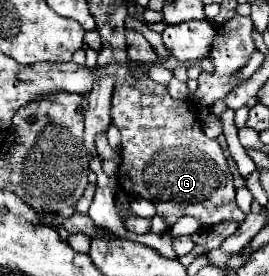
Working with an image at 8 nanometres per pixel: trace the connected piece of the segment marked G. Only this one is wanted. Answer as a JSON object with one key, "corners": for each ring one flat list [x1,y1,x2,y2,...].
{"corners":[[126,28,126,42,128,42,128,68,132,68,132,76,126,80,116,82,114,92,112,92,112,124,120,130,122,134,122,152,120,152,120,166,116,172,120,188,128,196,140,196,146,200,152,200,158,216,164,218,168,228,172,228,182,216,192,216,198,218,202,228,208,230,222,220,234,220,234,222,244,222,244,212,238,208,236,198,234,198,234,182,232,174,228,168,228,162,222,154,222,148,218,140,210,140,202,126,198,124,194,107,184,100,174,100,168,94,166,84,154,82,148,74,140,74,142,70,148,70,156,62,156,52,150,46,150,42,136,30]]}

